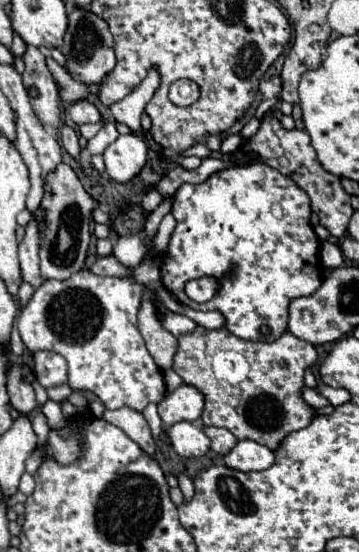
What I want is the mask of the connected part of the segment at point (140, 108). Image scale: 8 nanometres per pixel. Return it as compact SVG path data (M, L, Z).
M150 70L150 74L142 80L142 84L134 92L130 92L124 100L110 106L110 112L116 118L116 122L126 124L132 130L132 134L144 138L146 132L140 126L140 114L144 112L144 106L150 102L158 84L160 84L158 70Z

